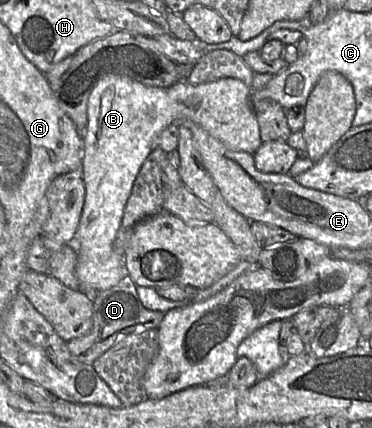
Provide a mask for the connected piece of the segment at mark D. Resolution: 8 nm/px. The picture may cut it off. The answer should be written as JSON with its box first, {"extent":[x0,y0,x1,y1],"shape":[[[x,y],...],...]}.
{"extent":[67,276,165,364],"shape":[[[125,276],[117,285],[102,291],[94,300],[93,324],[90,332],[67,342],[70,354],[85,364],[93,362],[105,353],[120,336],[146,329],[158,329],[165,316],[164,312],[146,309],[137,294],[137,285]]]}

